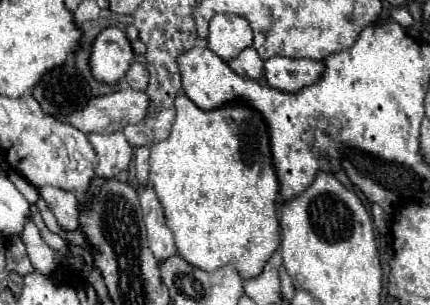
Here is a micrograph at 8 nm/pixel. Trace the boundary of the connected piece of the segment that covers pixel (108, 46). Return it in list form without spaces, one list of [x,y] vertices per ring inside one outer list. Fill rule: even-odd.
[[[108,27],[96,35],[88,61],[90,73],[96,81],[114,85],[120,77],[126,75],[132,61],[132,47],[118,27]]]

